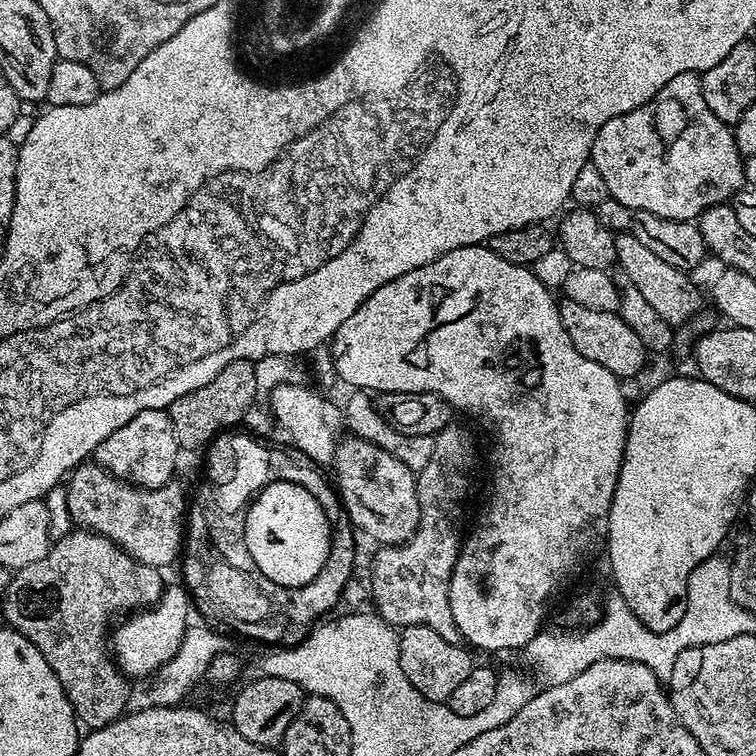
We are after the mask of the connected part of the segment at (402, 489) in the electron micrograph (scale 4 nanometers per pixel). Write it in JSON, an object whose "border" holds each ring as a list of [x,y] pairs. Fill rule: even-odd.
{"border":[[[351,434],[335,445],[331,471],[336,471],[335,487],[343,505],[343,515],[360,532],[380,540],[381,545],[403,544],[416,527],[420,516],[416,494],[416,473],[398,462],[394,454],[386,454],[370,441]]]}

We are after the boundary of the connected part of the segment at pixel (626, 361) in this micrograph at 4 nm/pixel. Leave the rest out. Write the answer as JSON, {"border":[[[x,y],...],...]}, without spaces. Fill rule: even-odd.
{"border":[[[561,299],[560,317],[566,334],[570,334],[570,342],[574,342],[574,350],[582,354],[582,358],[590,358],[590,362],[598,362],[598,366],[606,366],[618,378],[624,376],[636,376],[644,368],[644,356],[646,349],[642,338],[622,322],[622,318],[616,312],[603,312],[602,310],[590,310],[586,306],[578,306],[578,302]]]}

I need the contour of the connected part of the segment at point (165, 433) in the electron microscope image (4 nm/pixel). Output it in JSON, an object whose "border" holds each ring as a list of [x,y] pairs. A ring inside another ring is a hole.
{"border":[[[147,408],[134,414],[130,422],[118,426],[118,430],[101,441],[94,451],[94,460],[123,484],[132,484],[135,488],[160,488],[173,479],[176,452],[178,453],[178,445],[167,411],[162,408]]]}

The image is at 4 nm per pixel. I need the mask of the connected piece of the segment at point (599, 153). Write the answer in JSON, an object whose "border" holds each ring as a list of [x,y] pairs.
{"border":[[[694,72],[670,78],[670,82],[642,106],[607,120],[596,132],[590,163],[602,174],[611,199],[632,212],[646,210],[671,220],[693,221],[707,208],[725,203],[744,180],[742,157],[732,137],[732,128],[710,114],[710,106],[706,106],[702,98],[700,77]]]}

